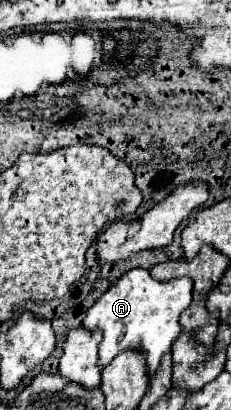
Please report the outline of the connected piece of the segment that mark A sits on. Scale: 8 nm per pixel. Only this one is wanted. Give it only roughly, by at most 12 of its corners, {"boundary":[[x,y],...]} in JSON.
{"boundary":[[122,275],[86,313],[100,367],[144,351],[150,377],[182,333],[188,277]]}

